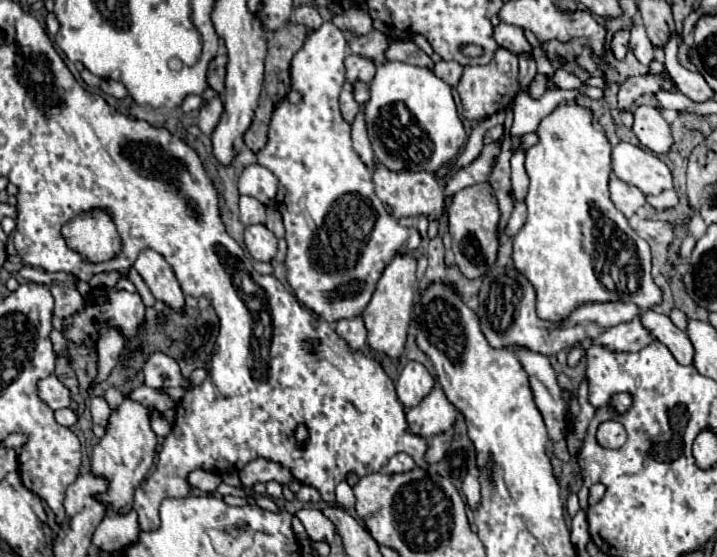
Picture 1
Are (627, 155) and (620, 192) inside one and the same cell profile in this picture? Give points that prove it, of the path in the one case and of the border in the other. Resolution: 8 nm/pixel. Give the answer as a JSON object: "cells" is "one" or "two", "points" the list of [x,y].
{"cells":"two","points":[[613,175],[617,176],[621,181],[624,181],[629,185],[634,185],[635,187],[637,187],[637,189],[640,189],[646,196]]}

